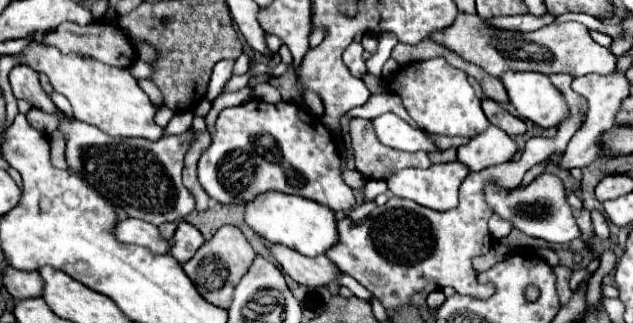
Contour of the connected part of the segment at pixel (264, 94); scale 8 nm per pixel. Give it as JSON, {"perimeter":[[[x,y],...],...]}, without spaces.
{"perimeter":[[[268,82],[259,83],[254,87],[254,97],[258,100],[266,100],[270,104],[276,104],[282,99],[278,89]]]}

